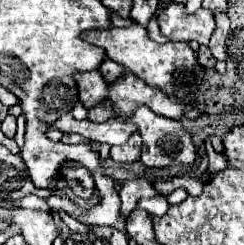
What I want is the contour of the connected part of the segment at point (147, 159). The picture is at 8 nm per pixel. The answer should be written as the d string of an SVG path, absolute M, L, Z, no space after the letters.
M146 105L138 107L132 117L122 117L122 121L132 121L138 125L138 133L142 135L142 163L150 169L168 169L172 165L182 165L182 167L192 167L198 161L196 147L192 143L192 135L182 127L180 121L160 117L152 113Z

